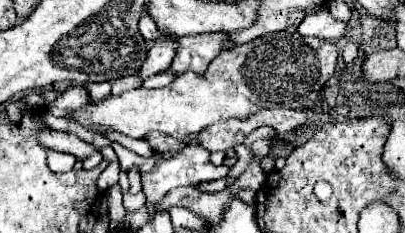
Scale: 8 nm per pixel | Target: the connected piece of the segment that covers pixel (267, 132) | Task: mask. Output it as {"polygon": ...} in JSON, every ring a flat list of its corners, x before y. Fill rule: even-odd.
{"polygon":[[258,127,258,129,254,129,254,131,244,139,244,145,250,147,256,139,268,139,268,141,270,141,270,139,274,137,274,133,276,133,276,131,274,131,272,127]]}

